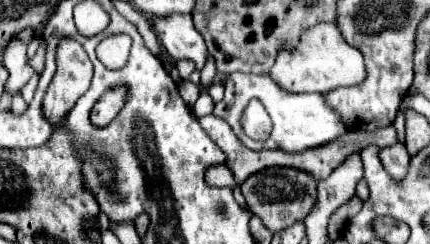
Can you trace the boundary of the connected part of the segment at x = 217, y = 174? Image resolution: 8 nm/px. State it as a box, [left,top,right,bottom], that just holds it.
[205,165,236,187]

